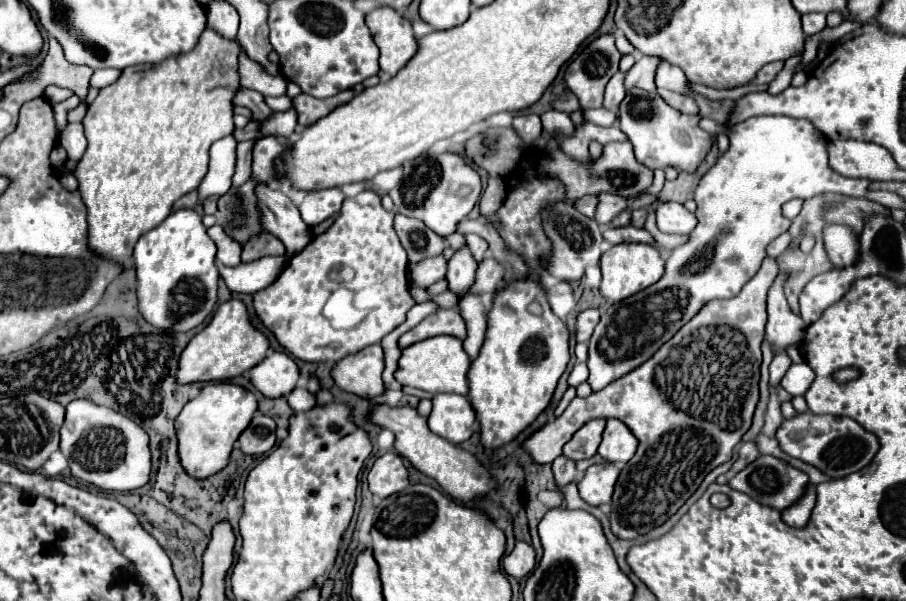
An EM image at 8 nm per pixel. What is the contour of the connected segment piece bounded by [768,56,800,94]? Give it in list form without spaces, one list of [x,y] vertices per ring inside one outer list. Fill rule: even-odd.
[[[794,56],[792,60],[788,60],[784,64],[784,70],[776,76],[774,82],[770,82],[770,90],[768,90],[770,94],[780,94],[780,92],[784,92],[790,86],[790,80],[794,76],[794,68],[798,66],[798,62],[800,62],[800,56]]]

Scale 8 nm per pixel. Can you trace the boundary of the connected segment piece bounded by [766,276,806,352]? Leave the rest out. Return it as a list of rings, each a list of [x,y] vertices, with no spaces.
[[[778,276],[768,290],[768,324],[766,338],[776,352],[782,352],[790,344],[798,344],[804,338],[806,324],[800,316],[796,316],[784,296],[784,280],[788,276]]]

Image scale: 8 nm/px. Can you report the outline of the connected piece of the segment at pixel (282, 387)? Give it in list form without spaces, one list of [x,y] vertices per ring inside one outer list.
[[[272,352],[250,370],[252,386],[266,398],[280,398],[292,392],[298,376],[298,366],[286,352]]]

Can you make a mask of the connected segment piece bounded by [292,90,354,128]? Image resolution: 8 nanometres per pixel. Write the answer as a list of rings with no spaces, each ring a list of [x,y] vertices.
[[[344,90],[332,98],[314,98],[308,94],[298,94],[296,98],[292,98],[294,110],[298,114],[298,124],[300,126],[312,126],[314,122],[318,122],[322,116],[330,114],[334,108],[338,108],[340,104],[346,104],[354,98],[354,90]]]

